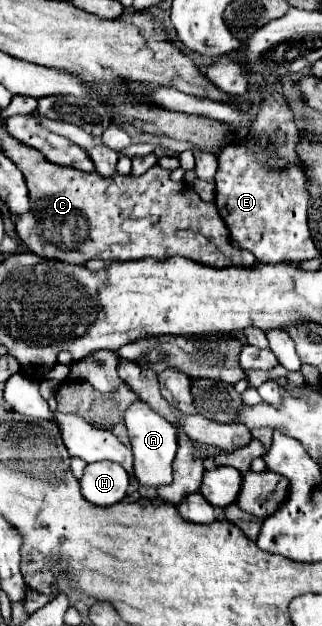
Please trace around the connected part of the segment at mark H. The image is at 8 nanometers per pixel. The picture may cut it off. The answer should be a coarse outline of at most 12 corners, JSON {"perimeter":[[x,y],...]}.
{"perimeter":[[113,461],[85,467],[81,493],[93,505],[119,503],[127,471]]}

